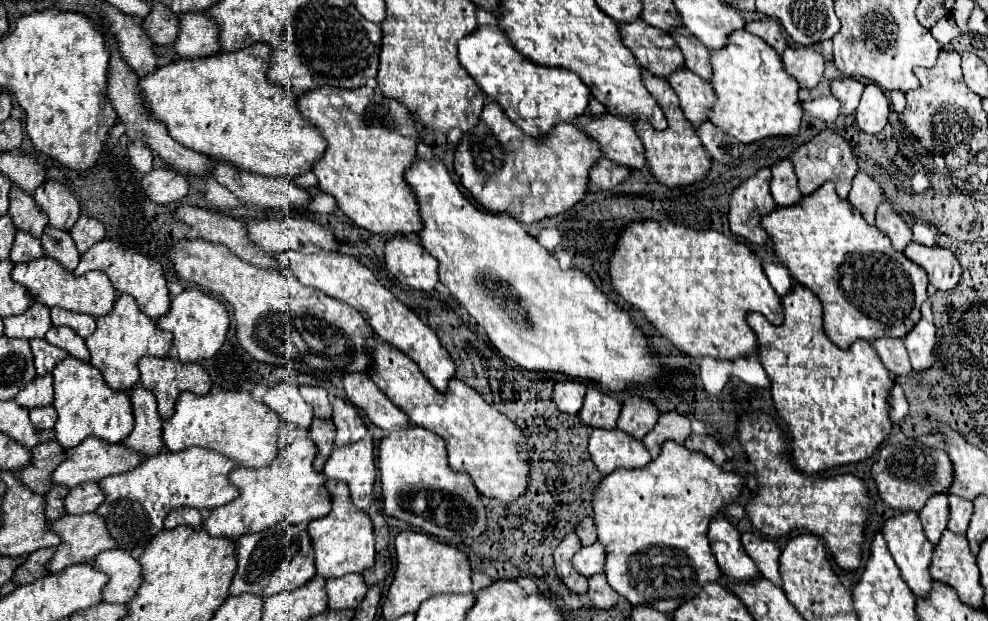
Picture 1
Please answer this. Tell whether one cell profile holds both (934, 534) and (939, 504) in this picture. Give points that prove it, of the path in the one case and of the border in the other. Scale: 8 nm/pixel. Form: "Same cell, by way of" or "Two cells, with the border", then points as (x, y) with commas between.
Same cell, by way of (932, 513)

